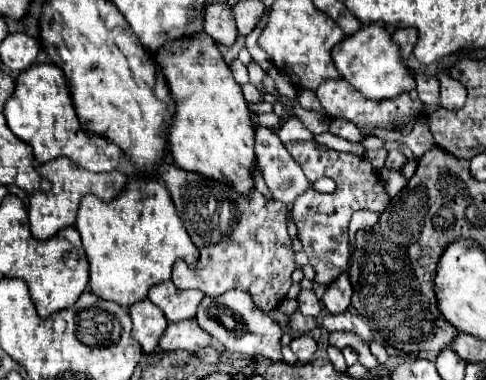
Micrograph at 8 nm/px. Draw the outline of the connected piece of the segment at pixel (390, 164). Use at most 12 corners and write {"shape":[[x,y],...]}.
{"shape":[[390,150],[386,168],[400,170],[406,164],[406,156],[400,150]]}

